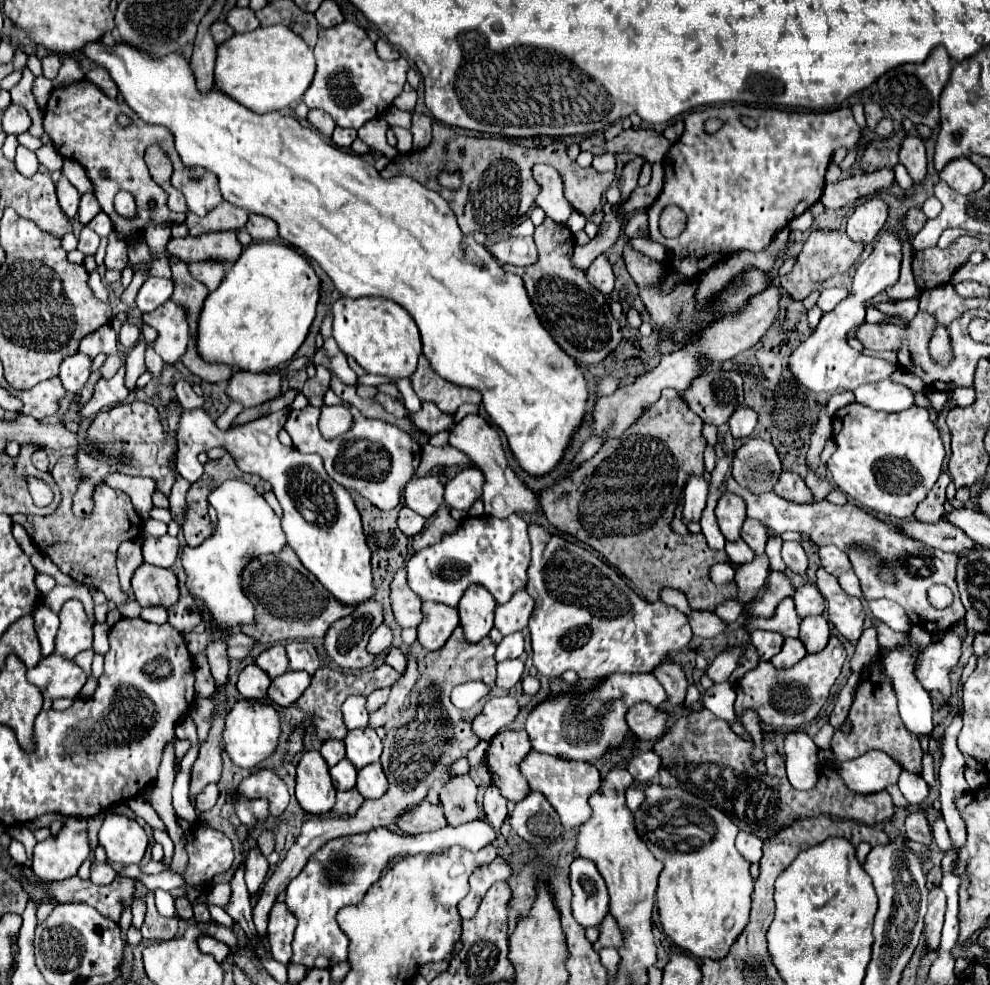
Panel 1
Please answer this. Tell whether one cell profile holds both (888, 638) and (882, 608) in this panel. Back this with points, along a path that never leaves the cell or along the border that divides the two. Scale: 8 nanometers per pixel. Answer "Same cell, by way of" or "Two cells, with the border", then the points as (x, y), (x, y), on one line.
Two cells, with the border (877, 622), (883, 622), (885, 623), (885, 625), (888, 625), (891, 629), (894, 629), (899, 633), (908, 634)

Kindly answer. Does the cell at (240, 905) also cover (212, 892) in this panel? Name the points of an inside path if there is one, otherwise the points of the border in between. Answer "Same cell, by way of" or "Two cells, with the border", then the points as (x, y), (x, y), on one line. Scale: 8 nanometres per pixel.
Two cells, with the border (224, 908), (227, 908), (227, 905), (230, 905), (230, 882)

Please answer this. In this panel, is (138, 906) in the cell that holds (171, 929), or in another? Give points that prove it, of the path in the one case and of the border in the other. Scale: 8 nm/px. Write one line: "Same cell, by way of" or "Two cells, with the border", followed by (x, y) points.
Two cells, with the border (140, 931), (145, 920), (146, 902)

